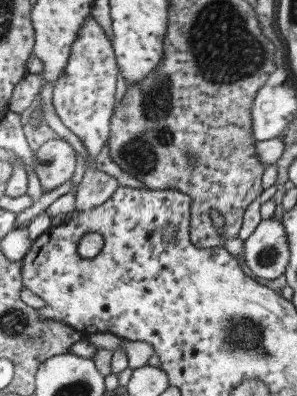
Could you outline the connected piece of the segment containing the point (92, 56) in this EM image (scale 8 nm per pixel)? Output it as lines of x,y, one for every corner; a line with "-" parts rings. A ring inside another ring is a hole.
88,16
78,30
78,36
72,44
70,57
62,75
58,77
53,88
53,105
56,115
74,135
83,142
88,153
84,158
86,169
90,168
90,159
96,159
106,145
110,135
110,121
114,115
116,84
118,81
118,64
112,47
112,40
106,31

